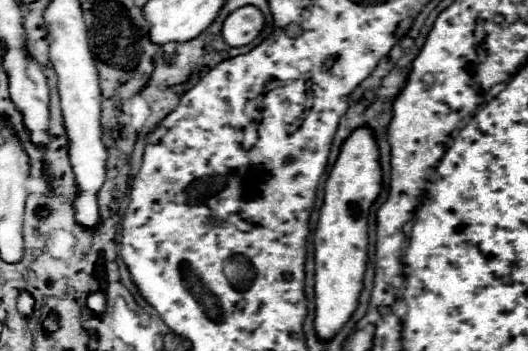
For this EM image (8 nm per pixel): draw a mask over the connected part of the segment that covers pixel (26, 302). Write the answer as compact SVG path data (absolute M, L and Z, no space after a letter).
M21 292L19 302L17 302L17 308L19 308L19 312L21 312L23 316L29 316L29 314L33 312L33 298L31 298L29 292Z

